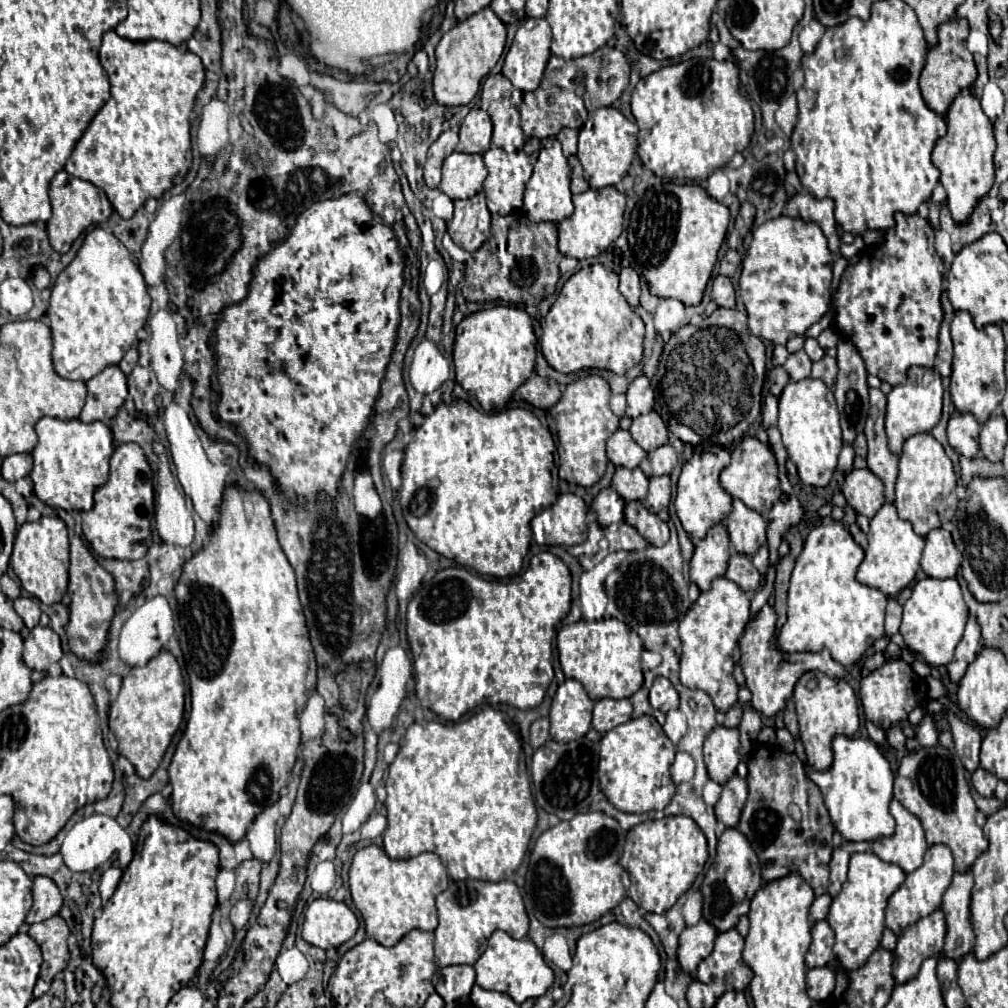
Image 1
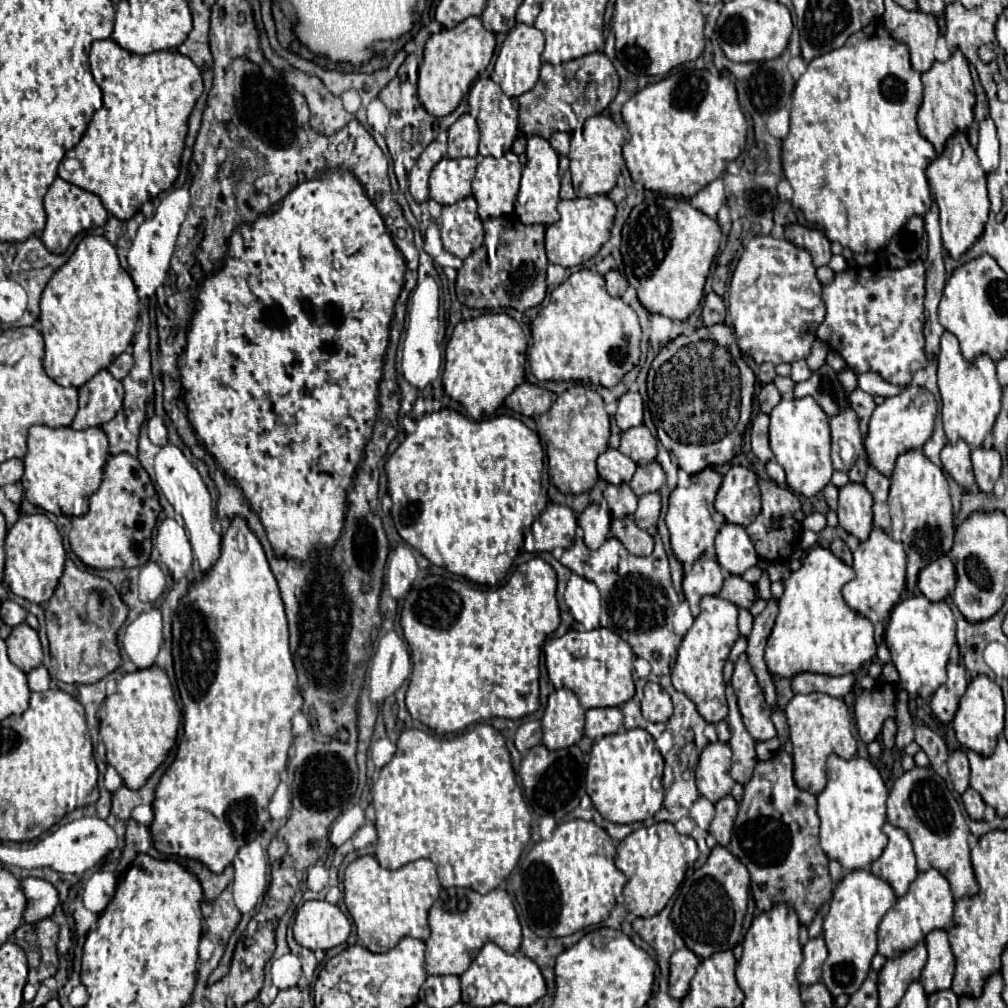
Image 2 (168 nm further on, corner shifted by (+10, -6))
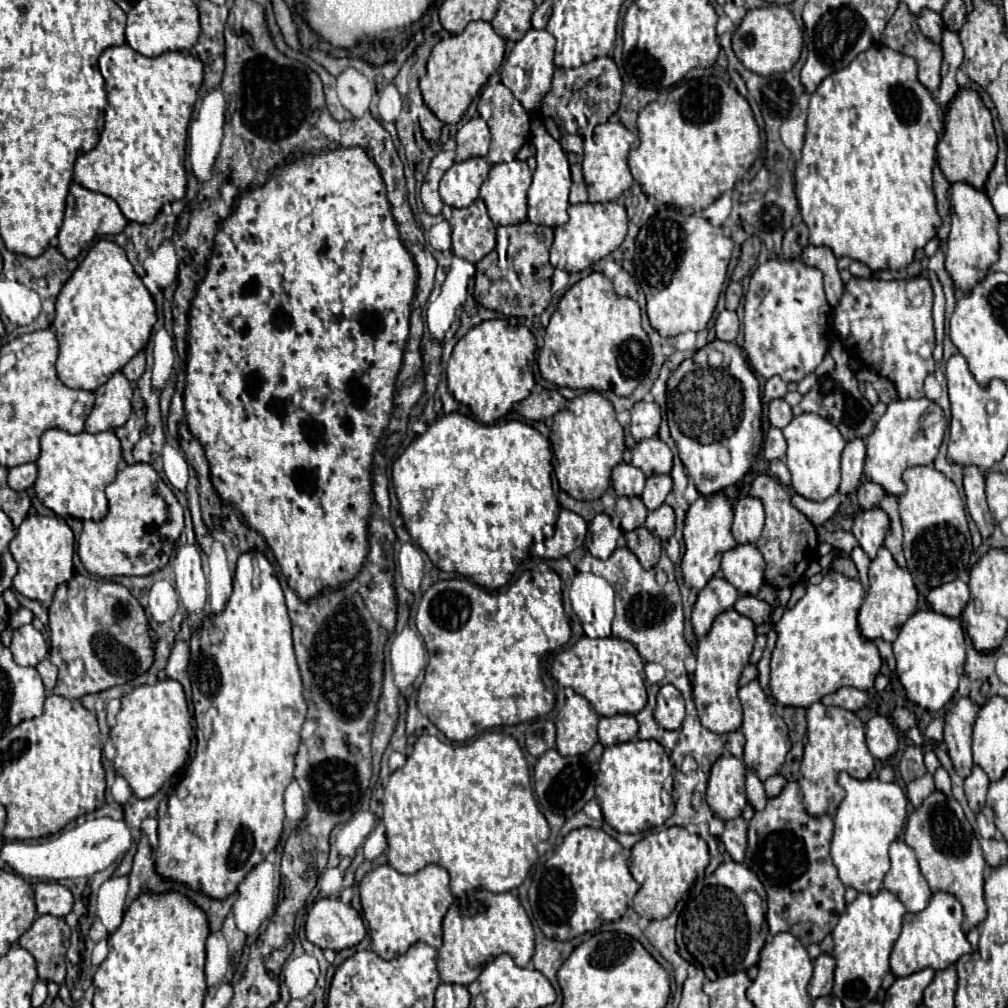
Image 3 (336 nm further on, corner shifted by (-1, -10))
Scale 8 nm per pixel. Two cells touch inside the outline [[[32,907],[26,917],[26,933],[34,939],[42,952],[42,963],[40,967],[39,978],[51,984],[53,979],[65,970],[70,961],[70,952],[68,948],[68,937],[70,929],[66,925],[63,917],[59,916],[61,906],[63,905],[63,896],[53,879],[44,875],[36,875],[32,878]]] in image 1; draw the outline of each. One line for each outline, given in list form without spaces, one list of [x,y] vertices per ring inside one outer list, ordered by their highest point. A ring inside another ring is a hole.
[[[44,875],[32,878],[32,907],[26,917],[26,925],[39,923],[59,915],[63,905],[63,896],[53,879]]]
[[[55,915],[45,921],[26,925],[26,933],[34,939],[42,952],[39,978],[51,984],[70,961],[68,948],[70,929],[63,917]]]

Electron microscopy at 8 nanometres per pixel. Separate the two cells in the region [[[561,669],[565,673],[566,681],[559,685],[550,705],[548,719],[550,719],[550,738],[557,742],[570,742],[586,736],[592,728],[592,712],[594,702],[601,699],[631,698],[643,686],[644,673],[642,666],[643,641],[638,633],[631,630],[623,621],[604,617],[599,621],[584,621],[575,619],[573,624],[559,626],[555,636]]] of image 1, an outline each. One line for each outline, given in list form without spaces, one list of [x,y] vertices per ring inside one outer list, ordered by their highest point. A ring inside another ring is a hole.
[[[604,617],[599,621],[584,621],[582,618],[575,619],[573,624],[559,626],[555,636],[561,669],[565,678],[577,679],[584,685],[585,692],[589,694],[592,701],[601,699],[626,699],[631,698],[641,686],[643,686],[644,673],[642,666],[642,654],[644,651],[643,641],[638,633],[631,630],[623,621]]]
[[[567,678],[559,685],[550,705],[548,719],[550,719],[550,738],[557,742],[570,742],[586,736],[592,728],[592,712],[594,701],[585,692],[584,685],[577,679]]]

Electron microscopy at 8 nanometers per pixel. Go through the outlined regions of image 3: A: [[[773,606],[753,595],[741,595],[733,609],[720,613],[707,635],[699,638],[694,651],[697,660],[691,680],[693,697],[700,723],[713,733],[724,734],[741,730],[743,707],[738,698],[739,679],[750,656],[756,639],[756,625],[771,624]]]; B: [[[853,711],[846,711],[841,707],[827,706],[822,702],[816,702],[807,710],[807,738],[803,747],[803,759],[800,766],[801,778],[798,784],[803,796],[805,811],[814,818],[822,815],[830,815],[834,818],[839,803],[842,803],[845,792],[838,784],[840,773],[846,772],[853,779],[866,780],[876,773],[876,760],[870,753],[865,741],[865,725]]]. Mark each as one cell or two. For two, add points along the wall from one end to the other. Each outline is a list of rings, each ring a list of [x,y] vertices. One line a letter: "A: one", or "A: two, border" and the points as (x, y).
A: two, border (733, 609), (749, 618), (755, 626)
B: one

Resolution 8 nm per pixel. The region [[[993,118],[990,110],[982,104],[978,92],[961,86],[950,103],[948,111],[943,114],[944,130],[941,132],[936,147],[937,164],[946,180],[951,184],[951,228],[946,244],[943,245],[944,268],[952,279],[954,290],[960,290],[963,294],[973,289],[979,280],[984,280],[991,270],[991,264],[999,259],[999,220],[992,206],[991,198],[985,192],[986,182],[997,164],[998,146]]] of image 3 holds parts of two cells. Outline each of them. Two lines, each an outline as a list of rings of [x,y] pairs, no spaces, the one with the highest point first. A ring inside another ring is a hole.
[[[963,86],[959,88],[956,97],[950,103],[948,111],[943,114],[944,130],[941,132],[936,147],[937,164],[950,184],[968,183],[968,185],[971,185],[977,191],[985,191],[989,175],[991,175],[997,164],[998,146],[993,118],[994,116],[990,114],[990,110],[982,104],[978,92],[970,88],[964,88]]]
[[[954,183],[950,186],[951,228],[943,245],[945,250],[944,268],[954,290],[963,294],[969,292],[979,280],[984,280],[991,270],[991,264],[999,259],[999,220],[992,206],[991,198],[985,191],[977,191],[968,183]]]

